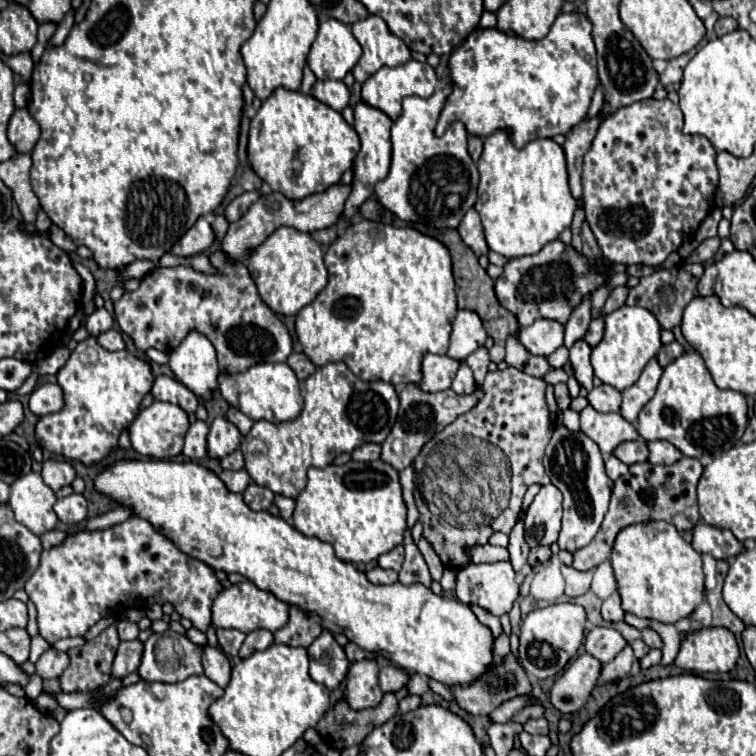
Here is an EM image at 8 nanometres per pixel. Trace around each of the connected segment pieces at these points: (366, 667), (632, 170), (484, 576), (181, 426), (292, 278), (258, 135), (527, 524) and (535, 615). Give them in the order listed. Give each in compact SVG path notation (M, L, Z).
M362 659L350 665L346 677L346 699L352 709L366 709L376 707L382 699L382 689L378 685L378 661L376 659Z
M644 99L638 103L632 103L628 107L620 107L616 109L612 115L608 115L600 127L598 133L592 141L590 151L584 155L584 171L582 171L582 185L584 185L584 211L586 211L586 221L602 249L602 255L610 261L610 263L622 263L622 265L650 265L656 267L660 265L670 253L678 251L678 247L684 243L684 239L696 233L698 225L702 223L702 219L714 209L714 193L716 193L716 185L718 185L718 169L716 169L716 149L712 147L712 143L706 137L700 135L684 135L682 133L682 125L684 125L684 117L682 111L676 103L672 103L670 99Z
M496 561L496 563L480 563L480 565L468 565L458 571L458 585L456 585L456 597L470 605L476 603L484 609L488 609L492 615L500 617L502 613L508 613L512 609L512 603L516 601L520 591L520 585L516 583L514 569L510 561Z
M154 401L150 407L140 411L136 415L136 419L132 421L132 425L130 425L130 441L132 441L132 447L144 457L172 459L172 457L182 453L184 435L188 431L188 425L190 423L188 423L188 415L184 413L184 409L180 409L178 405L172 405L172 403Z
M278 227L262 245L258 245L246 259L246 267L258 287L262 301L278 315L296 315L302 307L326 287L328 271L322 261L320 245L302 231L292 227Z
M276 89L250 123L248 161L262 181L288 199L304 199L338 183L358 151L358 133L342 115L300 91Z
M552 483L542 485L526 513L524 521L526 543L530 547L552 545L558 539L560 519L562 519L562 493Z
M556 603L544 609L530 611L524 617L520 631L520 659L526 673L536 679L548 679L558 675L582 645L584 629L586 613L576 603Z

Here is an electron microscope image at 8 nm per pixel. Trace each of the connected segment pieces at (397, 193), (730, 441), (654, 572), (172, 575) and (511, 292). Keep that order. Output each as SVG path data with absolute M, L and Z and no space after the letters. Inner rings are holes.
M450 85L436 91L432 97L406 97L402 101L402 115L392 125L392 163L388 177L376 183L376 199L392 211L398 219L410 223L424 223L432 227L456 229L470 207L476 203L478 169L468 155L468 133L462 123L452 123L448 133L440 139L434 137L434 127L444 101L450 93Z
M686 351L664 369L656 395L638 415L636 431L646 441L670 441L686 457L702 457L704 451L714 451L716 447L718 455L732 449L740 441L746 423L748 407L744 395L738 391L718 389L704 365L704 359L696 351Z
M648 521L624 527L616 535L610 563L626 613L660 623L676 623L688 617L704 599L702 557L680 537L672 523Z
M130 517L124 523L114 525L106 531L76 531L62 545L42 551L40 567L26 581L24 589L38 609L40 635L48 643L54 643L64 637L80 637L102 617L116 615L122 609L148 609L154 603L162 605L166 601L172 603L182 617L190 619L196 629L206 633L206 629L212 625L212 603L216 595L222 591L222 585L212 567L182 553L172 541L168 541L168 537L156 531L148 521Z
M560 239L544 245L534 255L510 259L504 265L502 277L496 279L498 301L516 315L520 327L532 325L536 319L556 319L566 323L572 309L600 285L606 283L606 273L598 273L586 261L586 257L574 251L572 245L564 245Z

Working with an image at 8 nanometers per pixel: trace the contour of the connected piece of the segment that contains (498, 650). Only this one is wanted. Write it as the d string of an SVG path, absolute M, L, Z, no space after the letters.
M502 633L496 641L494 641L494 655L496 655L496 659L502 659L502 657L506 657L510 653L510 641L508 641L508 637Z

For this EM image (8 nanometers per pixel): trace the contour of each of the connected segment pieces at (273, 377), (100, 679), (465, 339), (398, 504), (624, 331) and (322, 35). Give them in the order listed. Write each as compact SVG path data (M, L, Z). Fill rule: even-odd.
M260 363L238 375L220 373L218 383L220 383L222 397L232 407L246 413L252 421L260 421L260 419L266 419L272 423L290 421L300 415L302 405L304 405L298 377L292 373L292 369L286 363Z
M110 625L92 641L86 641L82 647L68 649L70 665L60 677L62 691L92 691L108 685L112 679L112 661L118 649L116 627Z
M462 309L462 311L458 311L458 315L452 323L448 355L464 361L470 353L474 353L480 345L484 345L486 337L488 335L486 335L486 329L484 329L480 317L474 311Z
M380 459L308 469L308 485L296 497L294 527L306 537L330 543L340 561L370 563L378 559L402 543L400 537L406 529L406 505L398 473Z
M628 305L608 313L604 317L604 321L606 321L604 339L592 349L590 361L592 361L592 367L594 367L594 375L602 383L608 383L618 391L624 391L638 381L646 363L662 347L662 343L660 343L660 325L652 317L652 313L648 313L646 309L628 307Z
M336 19L320 23L318 35L308 53L308 67L318 79L344 79L362 55L350 25Z

